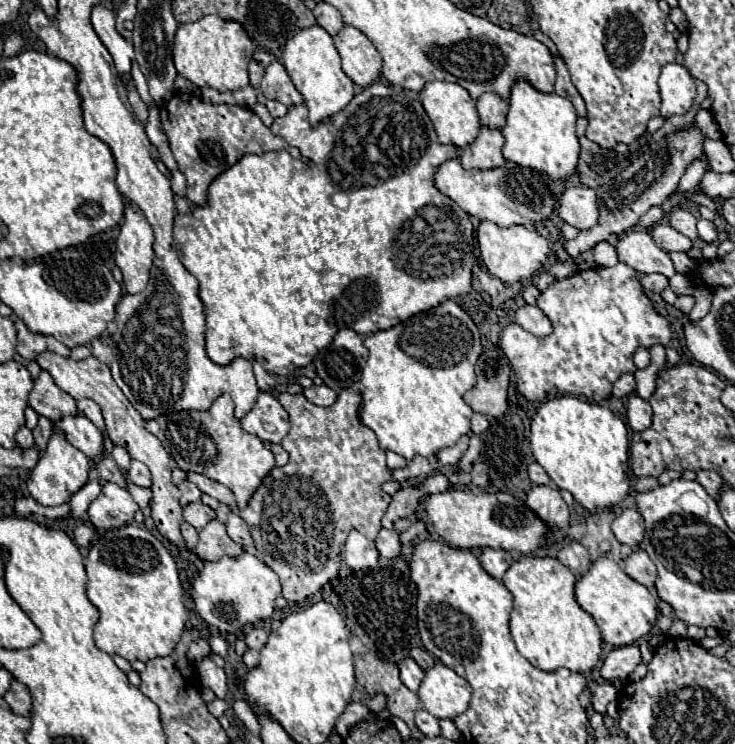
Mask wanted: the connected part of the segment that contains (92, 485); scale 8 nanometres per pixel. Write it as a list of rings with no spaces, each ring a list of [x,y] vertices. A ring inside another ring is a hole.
[[[91,480],[87,482],[79,492],[75,492],[69,500],[69,506],[71,506],[71,516],[73,518],[83,518],[87,514],[87,508],[89,504],[101,494],[101,484],[97,480]]]

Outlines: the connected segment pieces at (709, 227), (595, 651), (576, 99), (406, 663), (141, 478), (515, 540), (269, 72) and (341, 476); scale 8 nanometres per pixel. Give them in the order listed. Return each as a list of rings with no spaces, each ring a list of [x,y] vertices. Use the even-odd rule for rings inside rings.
[[[699,218],[697,220],[697,230],[699,230],[699,238],[705,240],[705,242],[713,242],[717,238],[717,228],[711,220],[705,220],[705,218]]]
[[[523,556],[515,560],[503,576],[503,584],[513,594],[511,634],[521,656],[543,672],[567,668],[571,672],[589,672],[601,656],[601,632],[593,618],[577,604],[573,586],[575,576],[557,558]]]
[[[553,54],[553,64],[555,64],[555,70],[557,70],[557,80],[555,80],[555,90],[553,90],[553,92],[559,94],[559,96],[569,98],[571,104],[575,106],[577,114],[579,114],[579,116],[585,116],[585,102],[583,102],[581,94],[577,92],[577,88],[573,86],[571,78],[569,78],[569,72],[567,72],[567,68],[565,68],[565,62],[563,62],[559,56]]]
[[[405,658],[401,664],[399,664],[399,670],[401,670],[401,682],[411,690],[411,692],[417,692],[423,678],[425,678],[425,672],[423,668],[413,660],[413,658]]]
[[[131,460],[131,466],[127,470],[127,476],[131,482],[135,482],[137,486],[145,486],[149,488],[151,486],[151,472],[145,464],[141,464],[139,460]]]
[[[451,488],[439,494],[427,494],[423,498],[423,512],[419,516],[423,522],[431,526],[441,540],[453,548],[473,550],[473,548],[501,548],[501,550],[517,550],[521,554],[529,554],[539,550],[541,538],[545,534],[545,524],[533,516],[511,494],[473,494],[471,490]]]
[[[279,60],[265,66],[265,74],[261,78],[261,92],[267,100],[279,100],[285,106],[297,106],[303,102],[303,96],[293,88],[283,64]]]
[[[341,390],[337,402],[329,408],[309,404],[303,394],[287,392],[279,396],[279,402],[289,412],[291,427],[281,442],[289,452],[289,461],[265,476],[243,510],[237,508],[233,494],[223,484],[195,472],[187,472],[187,480],[241,514],[249,526],[257,526],[257,530],[251,530],[257,558],[279,576],[283,598],[289,604],[303,604],[325,582],[337,576],[339,552],[351,530],[361,530],[371,540],[377,536],[381,518],[391,502],[381,484],[391,480],[393,470],[387,468],[385,452],[381,452],[373,432],[357,424],[359,390]],[[261,518],[263,526],[259,526]]]

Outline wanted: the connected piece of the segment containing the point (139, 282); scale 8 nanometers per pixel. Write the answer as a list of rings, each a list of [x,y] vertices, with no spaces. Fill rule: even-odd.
[[[125,200],[125,220],[117,236],[115,262],[123,272],[127,294],[139,294],[149,282],[149,270],[155,258],[153,230],[135,204]]]

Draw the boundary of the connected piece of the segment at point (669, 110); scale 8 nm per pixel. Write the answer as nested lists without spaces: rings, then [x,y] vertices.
[[[675,62],[667,64],[661,70],[659,88],[661,88],[659,116],[665,120],[671,116],[683,116],[697,96],[695,80],[689,76],[689,70]]]

